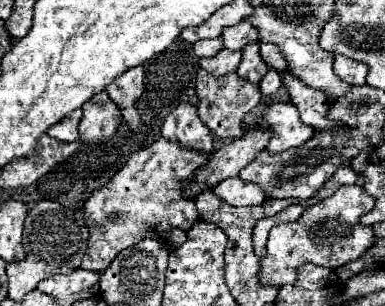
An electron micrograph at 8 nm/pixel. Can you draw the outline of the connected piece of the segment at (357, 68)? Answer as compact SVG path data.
M336 56L336 60L334 60L334 72L346 84L362 86L362 84L366 84L368 68L366 68L366 64L358 62L358 60L352 60L352 58L346 58L346 56Z

